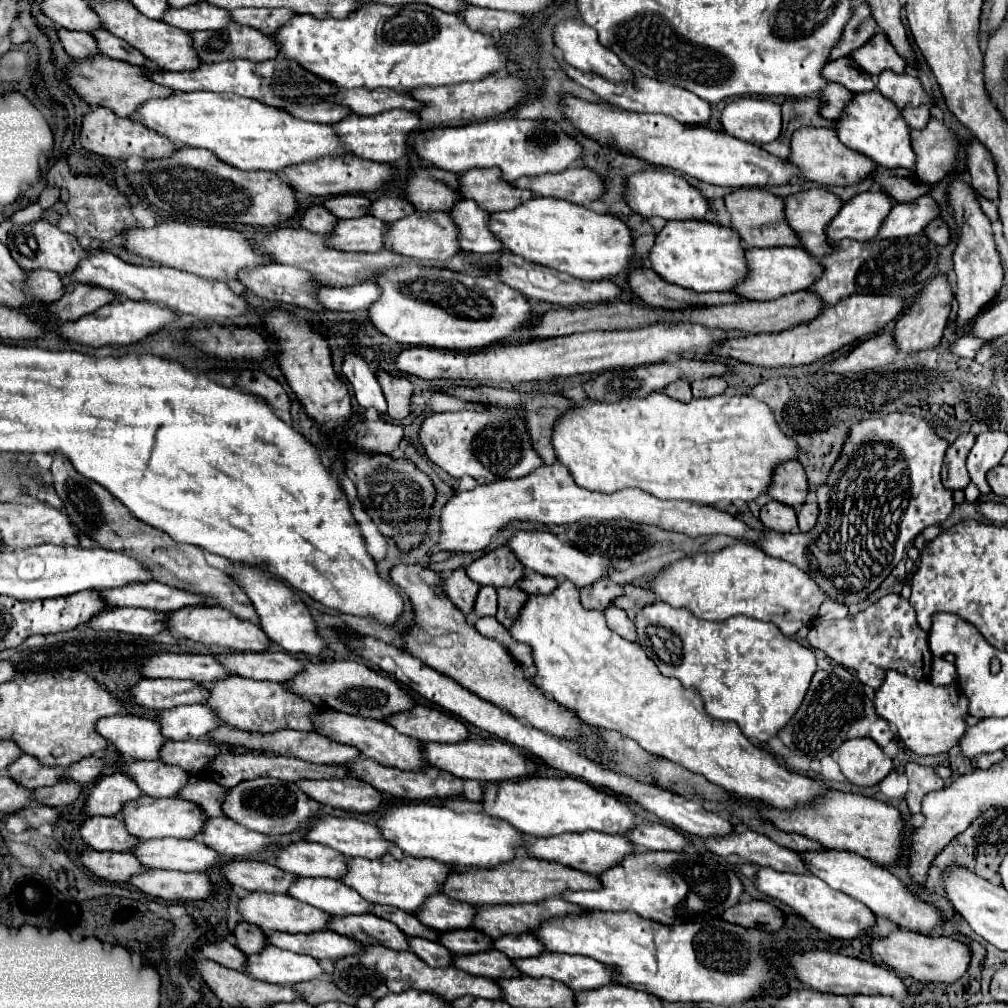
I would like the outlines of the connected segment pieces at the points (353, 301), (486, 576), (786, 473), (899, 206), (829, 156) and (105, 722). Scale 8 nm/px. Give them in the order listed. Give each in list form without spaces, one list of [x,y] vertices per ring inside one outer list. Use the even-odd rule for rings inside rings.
[[[360,283],[354,287],[322,287],[318,293],[320,303],[324,303],[330,311],[360,311],[370,309],[382,297],[380,285]]]
[[[496,547],[468,565],[468,577],[478,585],[512,587],[524,575],[524,565],[506,547]]]
[[[796,461],[780,465],[774,473],[768,495],[790,507],[800,507],[808,497],[808,477],[804,473],[804,467]]]
[[[924,195],[910,203],[896,203],[888,221],[882,225],[878,239],[892,239],[892,237],[908,237],[924,233],[924,229],[940,217],[940,205],[930,197]]]
[[[824,127],[798,129],[792,135],[790,161],[798,165],[804,179],[816,181],[822,185],[854,185],[854,183],[870,177],[868,173],[872,173],[876,169],[876,165],[868,157],[864,157],[864,155],[848,149],[844,143],[840,143],[836,129],[824,129]]]
[[[136,715],[104,717],[96,729],[108,737],[122,755],[136,761],[160,761],[160,749],[170,741],[162,735],[158,721]]]

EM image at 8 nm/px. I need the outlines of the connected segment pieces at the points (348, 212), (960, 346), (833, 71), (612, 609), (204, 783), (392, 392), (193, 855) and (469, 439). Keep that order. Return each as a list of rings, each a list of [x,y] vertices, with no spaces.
[[[340,195],[332,197],[324,203],[324,207],[332,213],[336,213],[338,219],[358,219],[370,215],[372,201],[364,195]]]
[[[960,335],[950,347],[948,347],[948,351],[950,353],[954,353],[954,355],[958,355],[958,357],[974,357],[976,353],[978,353],[978,349],[982,347],[982,343],[984,341],[976,341],[976,337],[972,337],[972,335]]]
[[[842,57],[842,59],[836,59],[836,61],[830,61],[826,67],[824,67],[824,77],[828,77],[828,81],[836,81],[836,83],[842,83],[844,87],[848,87],[850,91],[856,91],[856,93],[864,93],[864,91],[872,91],[876,89],[876,81],[870,73],[850,65],[852,61]]]
[[[608,605],[604,609],[604,617],[606,617],[606,623],[608,627],[618,633],[620,637],[628,639],[628,641],[636,641],[636,629],[634,629],[634,623],[632,619],[628,619],[628,615],[624,613],[624,609],[616,607],[616,605]]]
[[[192,775],[192,781],[188,781],[188,789],[184,789],[184,793],[180,793],[180,797],[184,797],[184,799],[200,803],[200,807],[204,809],[204,813],[208,817],[224,817],[222,803],[224,803],[226,795],[228,795],[226,787],[222,787],[210,779],[198,777],[198,775]]]
[[[376,371],[378,383],[384,391],[386,403],[388,403],[388,415],[392,419],[402,419],[410,413],[410,395],[412,395],[412,383],[406,377],[398,377],[386,371]]]
[[[152,839],[140,841],[134,855],[150,869],[208,871],[222,865],[222,855],[196,839]]]
[[[502,409],[456,413],[432,413],[420,425],[420,443],[426,455],[452,477],[484,477],[486,481],[520,479],[542,465],[540,457],[528,443],[528,433],[520,417],[504,417]]]

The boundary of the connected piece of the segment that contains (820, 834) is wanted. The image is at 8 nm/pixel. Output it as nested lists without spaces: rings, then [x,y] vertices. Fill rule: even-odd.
[[[830,791],[824,801],[820,801],[814,811],[804,813],[800,809],[796,811],[778,811],[778,809],[770,809],[764,807],[760,803],[748,801],[748,799],[740,799],[746,801],[750,805],[756,805],[760,809],[760,813],[764,813],[764,817],[768,817],[768,821],[772,821],[778,829],[784,831],[796,831],[800,835],[806,835],[814,841],[820,841],[826,849],[840,849],[840,851],[850,851],[856,853],[872,863],[878,863],[882,867],[890,867],[890,865],[898,865],[902,861],[902,853],[904,853],[904,821],[902,815],[898,813],[896,807],[882,803],[878,799],[866,797],[866,795],[856,795],[856,793],[842,793],[842,791]]]

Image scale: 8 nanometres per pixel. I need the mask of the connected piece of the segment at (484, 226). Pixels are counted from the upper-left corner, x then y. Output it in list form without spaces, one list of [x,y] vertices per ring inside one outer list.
[[[464,199],[458,201],[450,213],[456,219],[460,231],[462,251],[474,251],[474,253],[502,251],[498,237],[488,229],[488,221],[492,217],[490,211],[484,211],[472,199]]]

